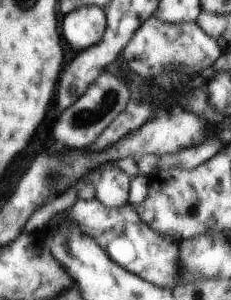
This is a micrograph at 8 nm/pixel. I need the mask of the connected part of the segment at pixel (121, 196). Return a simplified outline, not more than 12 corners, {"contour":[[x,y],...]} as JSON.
{"contour":[[110,164],[95,182],[110,208],[129,203],[131,176]]}

